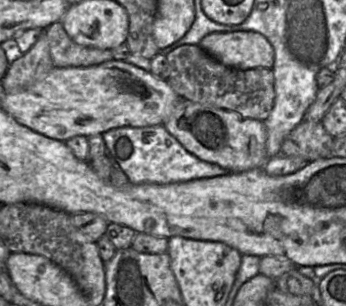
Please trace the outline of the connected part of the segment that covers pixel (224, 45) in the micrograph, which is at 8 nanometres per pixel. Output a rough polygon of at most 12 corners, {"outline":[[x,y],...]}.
{"outline":[[255,31],[214,32],[198,45],[235,69],[272,68]]}

